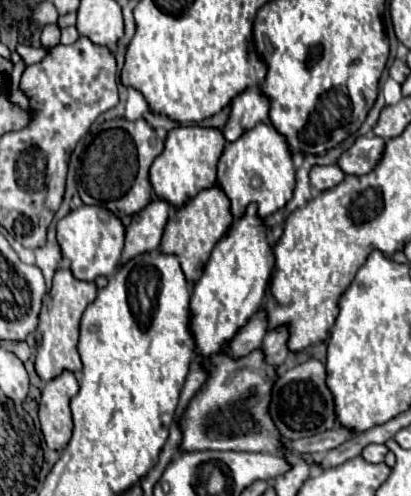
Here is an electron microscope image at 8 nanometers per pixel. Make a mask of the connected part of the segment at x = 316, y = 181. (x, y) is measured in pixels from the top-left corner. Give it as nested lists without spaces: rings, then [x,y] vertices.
[[[313,166],[313,170],[309,172],[309,178],[311,178],[311,186],[323,192],[343,182],[345,174],[343,170],[339,170],[339,166]]]

